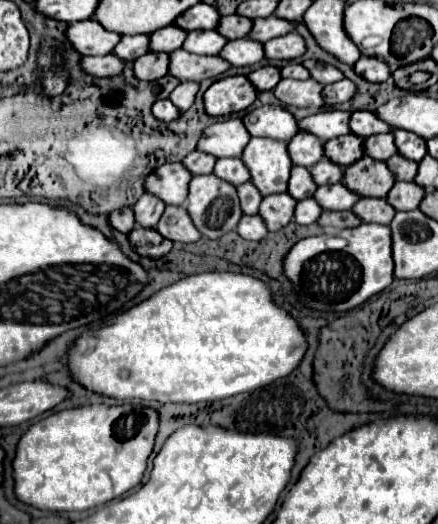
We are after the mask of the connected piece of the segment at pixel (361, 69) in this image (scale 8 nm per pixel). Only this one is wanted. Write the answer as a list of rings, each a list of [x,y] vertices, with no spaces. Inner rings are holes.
[[[362,56],[354,64],[354,72],[368,82],[386,82],[390,78],[390,70],[386,68],[386,64],[382,64],[382,60],[374,60],[366,56]]]

